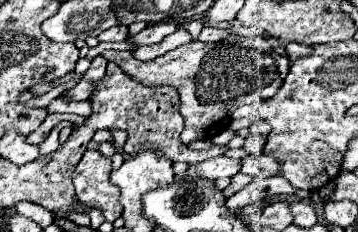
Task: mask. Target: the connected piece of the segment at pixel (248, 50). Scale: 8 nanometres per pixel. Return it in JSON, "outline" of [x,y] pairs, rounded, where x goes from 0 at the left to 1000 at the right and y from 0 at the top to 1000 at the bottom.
{"outline":[[[637,155],[603,190],[525,181],[419,267],[374,259],[369,224],[330,216],[291,216],[279,241],[330,276],[346,319],[402,371],[480,371],[497,388],[503,491],[514,509],[503,595],[514,621],[570,595],[587,603],[631,560],[642,543],[642,491],[665,457],[760,422],[810,302],[810,259],[771,233],[737,155]]]}

